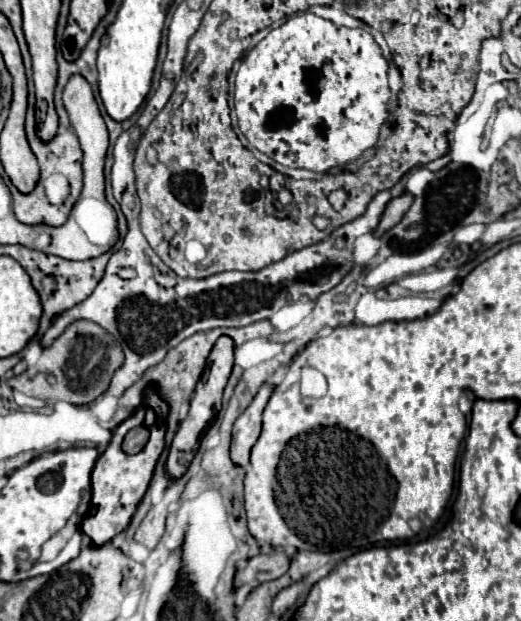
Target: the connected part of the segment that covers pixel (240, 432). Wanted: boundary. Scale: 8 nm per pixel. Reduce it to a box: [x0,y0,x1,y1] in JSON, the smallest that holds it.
[231,384,273,466]

